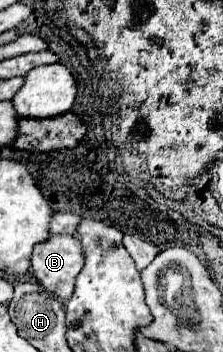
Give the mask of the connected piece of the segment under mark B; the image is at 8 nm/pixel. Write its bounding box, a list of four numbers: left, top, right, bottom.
[31,235,83,299]

